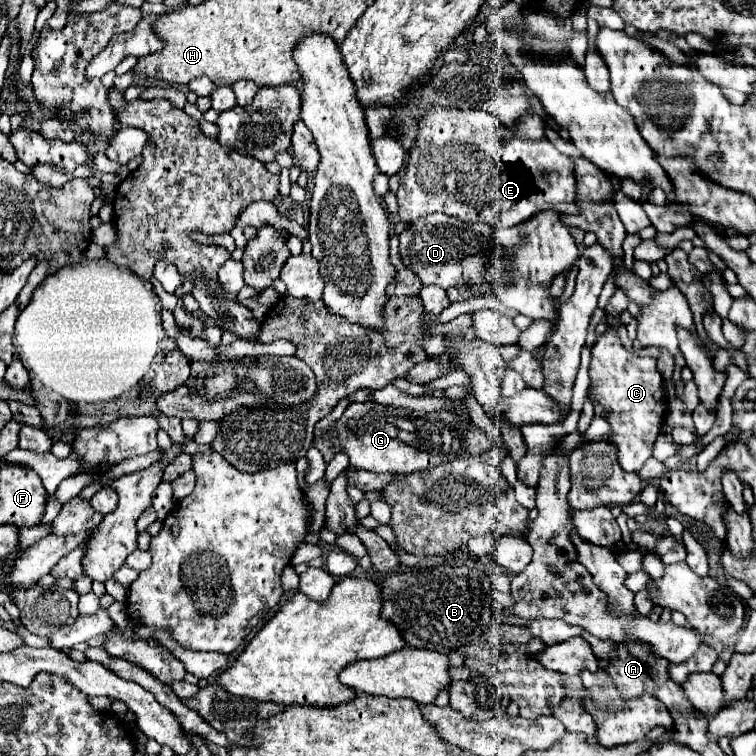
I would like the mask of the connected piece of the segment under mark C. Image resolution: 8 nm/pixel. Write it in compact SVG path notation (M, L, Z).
M612 320L610 332L600 336L592 348L590 392L592 400L596 400L608 414L606 422L610 424L612 434L606 442L616 446L620 468L624 472L638 472L652 456L652 446L664 426L668 400L662 390L664 380L656 368L656 358L640 358L634 352L628 352L618 338L618 326L620 322Z

